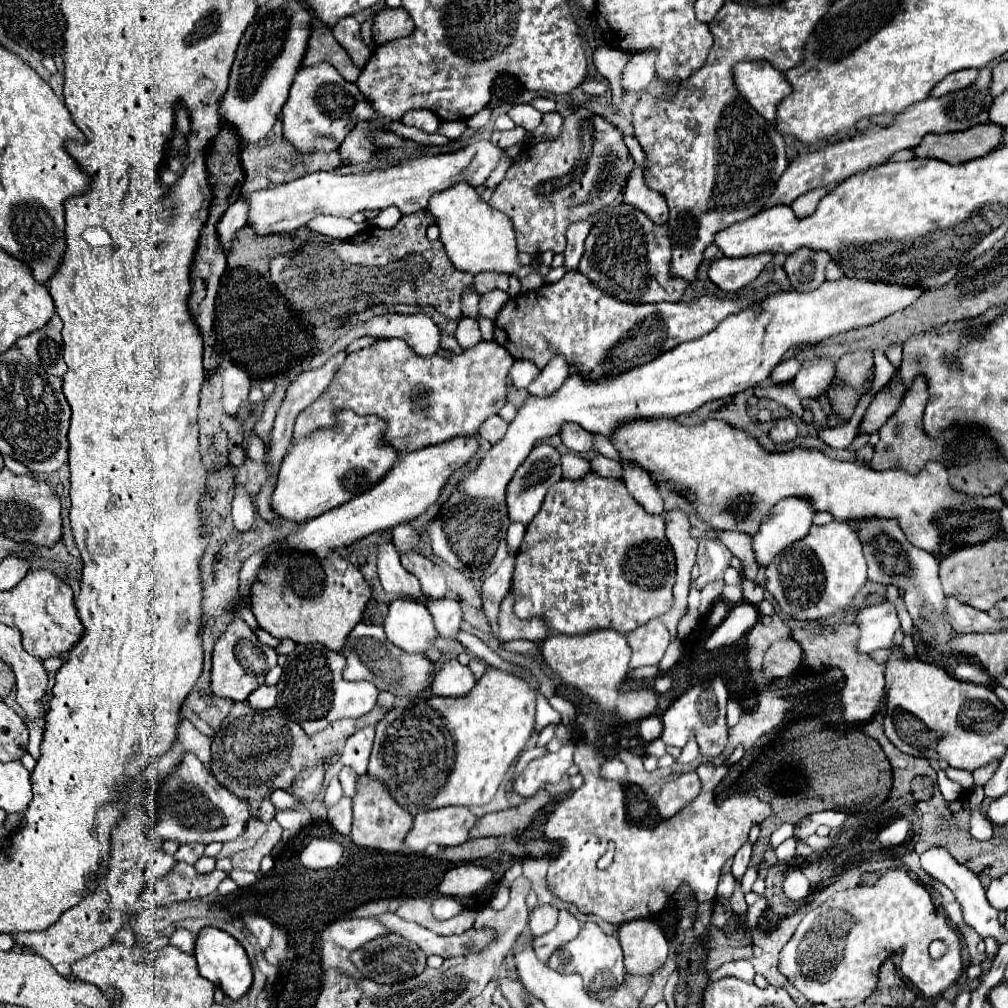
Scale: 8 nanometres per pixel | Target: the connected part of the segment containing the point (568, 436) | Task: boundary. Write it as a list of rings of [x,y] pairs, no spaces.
[[[564,425],[564,429],[560,429],[558,435],[560,435],[562,443],[576,453],[592,453],[594,451],[592,433],[588,433],[580,425]]]

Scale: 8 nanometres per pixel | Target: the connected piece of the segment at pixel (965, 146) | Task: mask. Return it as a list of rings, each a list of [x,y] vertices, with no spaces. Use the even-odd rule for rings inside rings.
[[[994,123],[976,125],[968,131],[956,131],[948,135],[926,135],[914,149],[918,157],[932,157],[952,165],[966,163],[990,153],[1002,145],[1004,129]]]

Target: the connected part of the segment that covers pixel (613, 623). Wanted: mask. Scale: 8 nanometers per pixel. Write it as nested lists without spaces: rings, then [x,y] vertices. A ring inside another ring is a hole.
[[[590,471],[584,479],[580,481],[558,481],[548,489],[548,495],[542,503],[540,513],[536,515],[536,519],[532,519],[532,523],[526,527],[526,535],[524,541],[520,545],[520,551],[516,555],[516,569],[514,569],[514,579],[512,579],[512,591],[514,591],[514,613],[520,619],[532,619],[532,617],[544,617],[550,631],[552,633],[566,633],[566,635],[574,635],[574,633],[588,633],[594,629],[616,629],[620,633],[630,633],[632,629],[648,623],[654,617],[660,617],[662,613],[666,613],[672,605],[672,587],[676,583],[676,565],[674,565],[674,551],[664,535],[664,519],[658,515],[648,515],[636,501],[634,497],[628,493],[628,489],[624,489],[624,483],[618,479],[606,479],[600,477],[598,473]]]

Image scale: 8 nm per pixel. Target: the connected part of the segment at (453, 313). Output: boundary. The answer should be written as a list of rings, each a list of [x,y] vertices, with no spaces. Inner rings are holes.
[[[416,211],[398,221],[392,229],[366,229],[346,241],[306,243],[294,253],[280,255],[270,263],[272,283],[300,313],[300,319],[312,327],[342,321],[372,305],[432,305],[440,315],[452,321],[462,319],[460,295],[472,285],[474,277],[452,267],[444,245],[426,237],[432,215]]]

